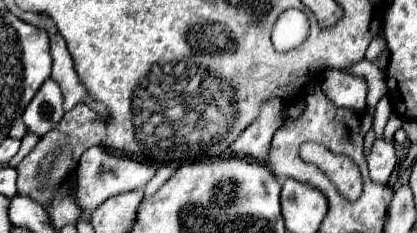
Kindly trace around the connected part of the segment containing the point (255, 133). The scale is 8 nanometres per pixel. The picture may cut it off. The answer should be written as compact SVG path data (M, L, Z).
M273 99L264 103L258 118L243 134L233 142L231 150L235 156L251 156L255 160L265 160L271 148L271 138L283 124L284 103Z

